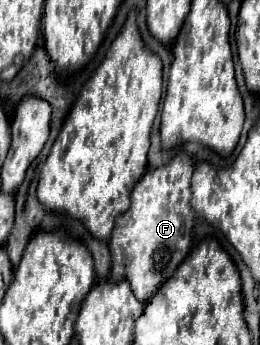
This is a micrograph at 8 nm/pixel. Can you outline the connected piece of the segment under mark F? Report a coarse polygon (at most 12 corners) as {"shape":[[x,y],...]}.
{"shape":[[194,160],[148,170],[110,238],[140,302],[190,250]]}

